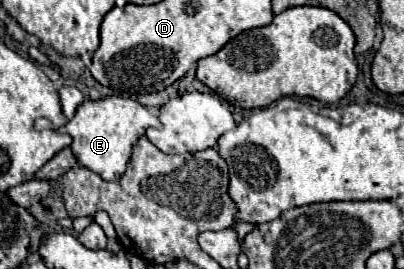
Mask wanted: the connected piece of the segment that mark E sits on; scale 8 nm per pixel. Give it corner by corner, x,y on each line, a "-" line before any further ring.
106,96
100,100
84,100
74,118
56,130
72,136
70,148
84,168
96,172
104,180
118,180
126,170
134,142
150,126
160,126
160,122
142,104
122,96

